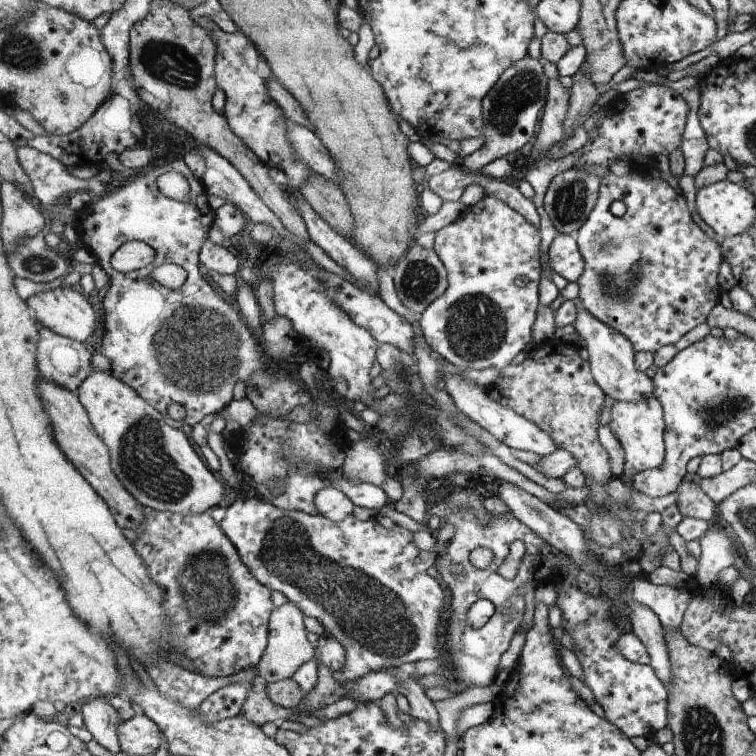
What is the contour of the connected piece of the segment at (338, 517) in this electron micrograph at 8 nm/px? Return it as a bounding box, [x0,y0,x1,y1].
[316,484,355,522]

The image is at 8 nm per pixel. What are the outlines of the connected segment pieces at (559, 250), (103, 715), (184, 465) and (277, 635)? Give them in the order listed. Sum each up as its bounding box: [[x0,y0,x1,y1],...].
[[549,233,586,282],[82,697,123,755],[77,372,227,514],[257,602,317,683]]

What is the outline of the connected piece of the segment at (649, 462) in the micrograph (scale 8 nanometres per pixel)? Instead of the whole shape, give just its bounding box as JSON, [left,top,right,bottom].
[608,395,666,484]

